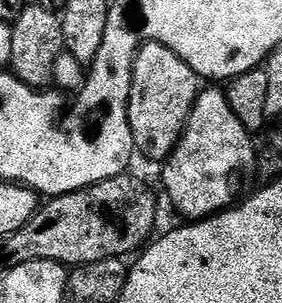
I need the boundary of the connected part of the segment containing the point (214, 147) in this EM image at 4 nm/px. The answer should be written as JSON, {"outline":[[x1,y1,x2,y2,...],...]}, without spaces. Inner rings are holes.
{"outline":[[204,88,197,93,196,103,192,105,192,111,188,117,188,123,184,126,180,142,168,155,162,166,164,190,168,193,173,208,184,217,181,218,184,220,210,218,222,210,237,205,238,199,245,193,244,185,247,184,248,177,251,179,256,173,257,147,252,146,253,135,246,128,242,128,238,116,234,116,234,111,230,109,224,90,212,89,216,90]]}

